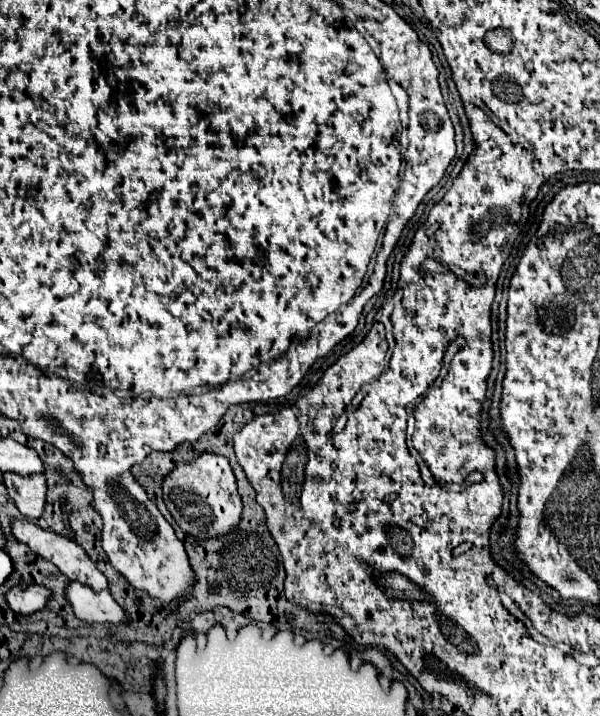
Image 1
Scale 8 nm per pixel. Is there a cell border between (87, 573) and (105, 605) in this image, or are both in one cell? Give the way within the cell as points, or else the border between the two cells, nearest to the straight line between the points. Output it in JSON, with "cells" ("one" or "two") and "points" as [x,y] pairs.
{"cells":"two","points":[[71,582],[83,583],[84,585],[90,586],[95,592],[99,590],[110,589]]}

